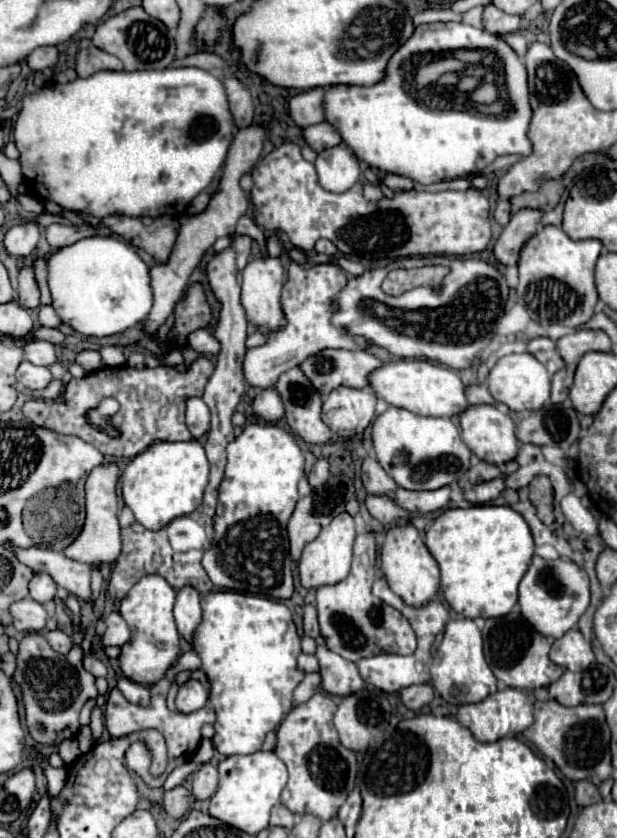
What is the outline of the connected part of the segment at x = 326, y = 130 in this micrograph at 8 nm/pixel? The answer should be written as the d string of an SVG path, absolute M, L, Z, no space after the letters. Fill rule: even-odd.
M322 122L322 124L314 124L314 126L308 126L304 130L304 138L306 142L316 150L326 150L326 148L332 148L332 146L338 146L342 142L338 130L328 124L328 122Z

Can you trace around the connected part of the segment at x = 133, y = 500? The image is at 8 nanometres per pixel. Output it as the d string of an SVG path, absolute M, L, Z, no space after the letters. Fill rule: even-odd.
M200 440L154 442L148 450L136 454L126 466L120 478L122 498L134 512L136 522L148 530L160 530L174 518L188 516L200 506L208 486L208 474L210 464Z

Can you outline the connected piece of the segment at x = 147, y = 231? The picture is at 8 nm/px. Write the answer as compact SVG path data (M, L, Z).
M120 215L106 216L101 222L132 246L146 250L150 256L154 256L156 262L168 260L178 234L176 218L170 216L154 218L150 226L144 226L138 218Z

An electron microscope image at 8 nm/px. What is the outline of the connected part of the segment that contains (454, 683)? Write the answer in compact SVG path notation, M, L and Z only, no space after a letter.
M450 620L444 630L442 644L438 646L436 656L430 664L432 680L430 684L436 688L436 692L454 706L462 704L476 704L482 702L488 694L496 692L496 676L488 668L482 652L482 634L474 620Z

